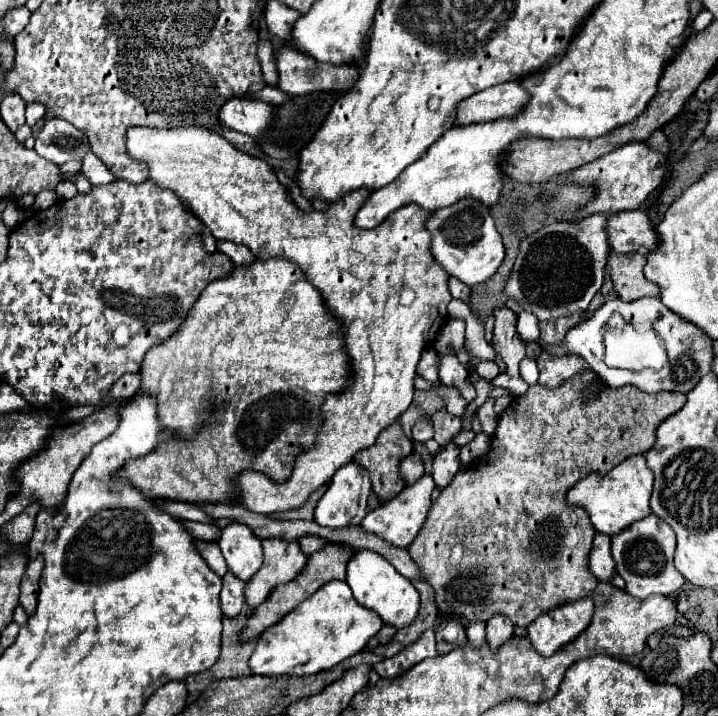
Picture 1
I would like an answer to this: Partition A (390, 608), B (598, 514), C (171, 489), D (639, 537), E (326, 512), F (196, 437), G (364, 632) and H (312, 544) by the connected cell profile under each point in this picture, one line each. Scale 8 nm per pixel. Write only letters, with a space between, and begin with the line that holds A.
A
B
C F
D
E
G
H

